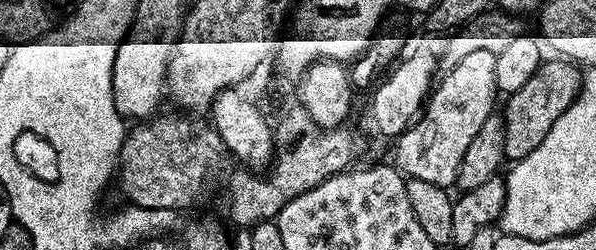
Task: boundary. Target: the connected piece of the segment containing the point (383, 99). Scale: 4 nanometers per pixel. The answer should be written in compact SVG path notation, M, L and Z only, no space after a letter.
M415 33L412 37L410 34L404 40L399 52L399 60L374 86L370 94L372 95L371 102L368 103L367 110L363 113L363 129L369 136L398 139L420 116L433 88L431 76L439 69L439 59L443 56L443 43L444 38L438 37L435 33Z

